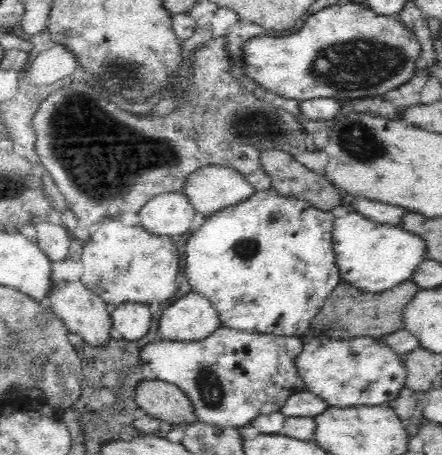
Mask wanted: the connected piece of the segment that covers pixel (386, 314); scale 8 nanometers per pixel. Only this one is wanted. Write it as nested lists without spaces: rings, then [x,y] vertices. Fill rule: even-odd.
[[[411,279],[398,284],[396,288],[382,293],[370,294],[359,291],[342,281],[341,285],[330,294],[327,302],[311,323],[311,334],[315,337],[348,339],[353,337],[382,338],[387,334],[404,329],[404,310],[422,289]]]

